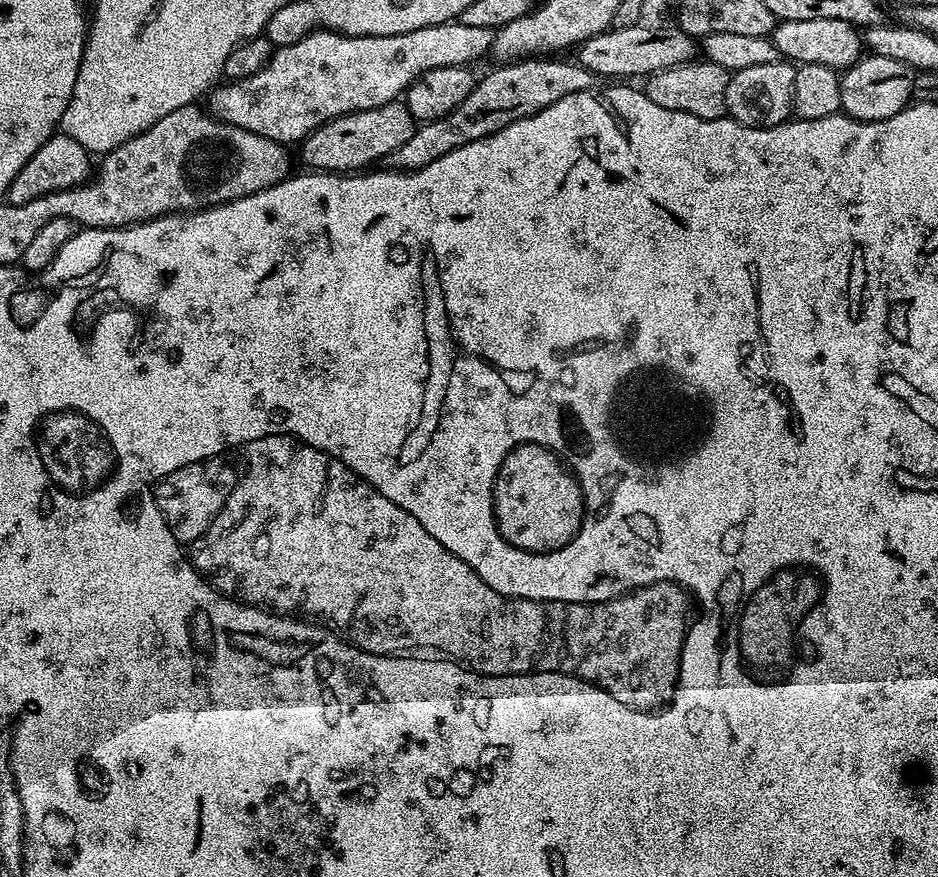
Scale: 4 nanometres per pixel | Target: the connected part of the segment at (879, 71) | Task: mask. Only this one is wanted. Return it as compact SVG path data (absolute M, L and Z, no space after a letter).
M871 54L861 55L856 63L843 69L840 76L840 89L842 90L842 102L840 103L843 115L853 116L855 120L885 120L894 114L898 114L903 108L908 107L912 100L912 91L917 73L906 62L898 62L898 58L886 58Z

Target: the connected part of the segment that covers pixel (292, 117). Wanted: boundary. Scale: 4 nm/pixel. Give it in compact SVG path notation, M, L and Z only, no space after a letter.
M459 22L389 36L347 36L317 30L298 42L277 47L264 67L248 78L213 87L207 93L206 108L227 124L242 126L254 134L292 146L313 128L342 114L374 110L374 106L400 100L408 87L430 70L471 65L471 60L491 53L495 37L495 31L486 26L466 26Z

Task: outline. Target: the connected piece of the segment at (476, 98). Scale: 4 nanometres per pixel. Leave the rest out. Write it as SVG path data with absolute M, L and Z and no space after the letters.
M521 58L515 62L501 63L496 66L500 68L481 75L474 90L466 94L466 102L442 118L421 123L406 146L388 155L387 167L412 172L415 168L434 162L434 158L442 158L442 154L448 154L458 146L478 142L478 138L486 138L510 126L510 122L546 110L546 106L558 102L558 98L566 98L566 94L587 92L593 87L594 73L589 68L582 67L579 62L572 61L571 64L568 60L560 59L564 58Z

